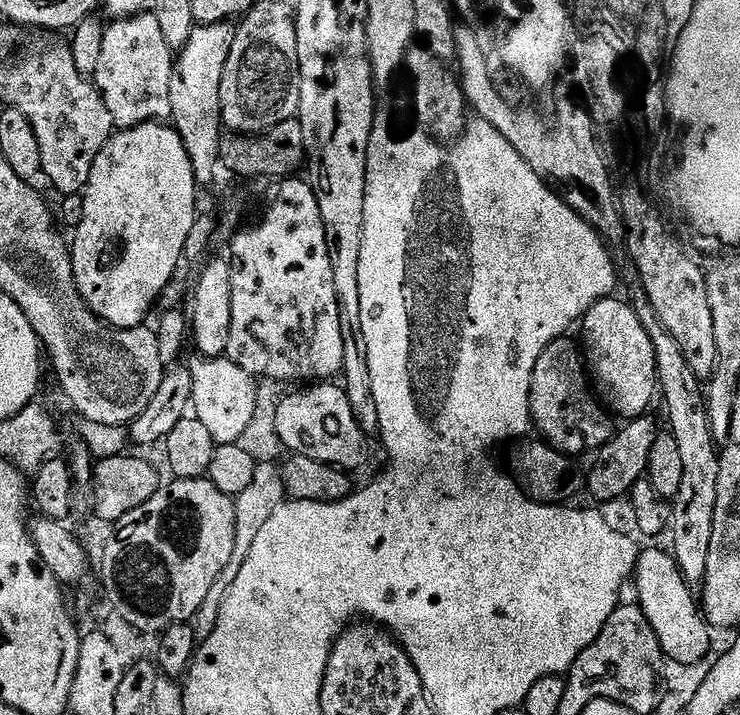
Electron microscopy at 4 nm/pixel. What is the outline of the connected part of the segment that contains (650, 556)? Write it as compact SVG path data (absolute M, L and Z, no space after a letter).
M644 548L636 560L636 569L633 572L634 584L639 604L647 621L659 642L660 649L664 652L667 661L684 665L696 664L709 657L712 634L707 621L700 611L699 603L694 600L693 589L688 585L677 566L675 557L669 551L658 548Z

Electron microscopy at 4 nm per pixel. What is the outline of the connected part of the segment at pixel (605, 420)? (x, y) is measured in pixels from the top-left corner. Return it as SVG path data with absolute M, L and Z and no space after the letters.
M568 339L555 340L546 346L546 350L542 350L532 371L530 410L535 431L540 431L547 443L559 452L565 452L567 456L580 458L583 452L595 453L612 439L613 417L590 387L590 377L577 341Z

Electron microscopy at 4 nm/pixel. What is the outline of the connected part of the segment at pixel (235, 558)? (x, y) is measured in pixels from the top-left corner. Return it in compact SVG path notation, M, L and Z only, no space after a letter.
M261 461L257 463L254 481L250 482L249 486L246 486L242 494L235 497L235 542L231 558L227 562L225 569L222 570L222 574L218 576L218 580L210 588L209 593L206 594L206 601L202 602L198 613L194 614L194 618L189 620L189 626L192 628L198 644L204 643L206 639L210 638L210 634L214 632L214 626L217 624L221 602L224 601L226 590L238 578L238 573L242 570L242 563L245 562L246 556L254 544L254 539L258 536L258 530L266 524L267 519L284 502L285 498L286 493L281 469L270 462Z

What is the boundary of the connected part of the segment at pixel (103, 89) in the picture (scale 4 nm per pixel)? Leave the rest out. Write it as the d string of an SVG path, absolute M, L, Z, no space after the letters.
M145 10L124 20L112 20L104 29L102 54L99 56L94 83L110 110L117 129L136 128L141 122L164 122L172 115L170 110L170 78L174 63L174 49L166 42L166 37L158 26L155 11Z

